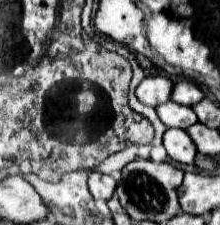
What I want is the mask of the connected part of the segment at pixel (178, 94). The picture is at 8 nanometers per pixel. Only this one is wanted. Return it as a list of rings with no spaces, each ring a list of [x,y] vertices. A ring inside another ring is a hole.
[[[179,79],[175,83],[175,87],[173,87],[171,99],[175,103],[179,103],[179,105],[189,105],[191,107],[191,105],[195,105],[195,103],[199,103],[203,99],[203,91],[195,83],[191,83],[187,79]]]

